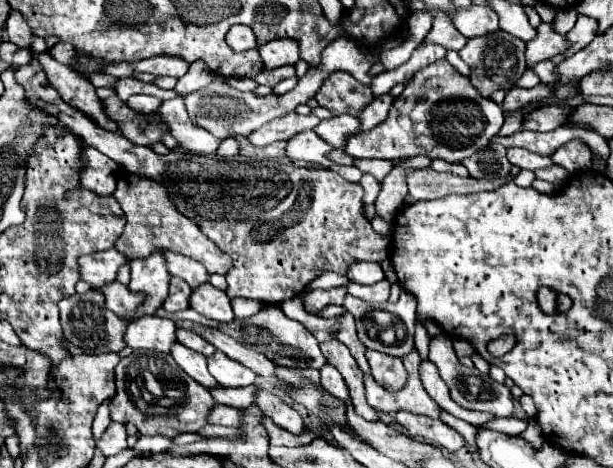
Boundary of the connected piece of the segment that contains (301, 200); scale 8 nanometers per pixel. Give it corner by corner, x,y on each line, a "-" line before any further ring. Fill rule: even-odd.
34,54
30,64
16,70
16,80
24,84
28,100
58,116
84,144
100,150
124,170
148,176
166,186
176,208
186,218
192,218
222,252
232,256
234,268
226,274
226,294
230,298
240,296
264,304
280,304
300,296
322,272
332,270
346,276
352,262
382,262
390,256
392,240
374,232
370,220
364,216
360,184
346,182
332,170
294,166
292,162
284,164
278,160
218,160
184,150
160,156
148,146
132,144
120,132
96,126
84,112
66,104
50,86
38,54

